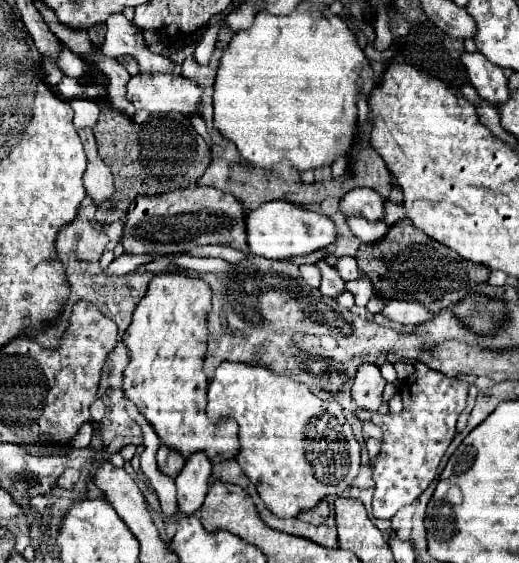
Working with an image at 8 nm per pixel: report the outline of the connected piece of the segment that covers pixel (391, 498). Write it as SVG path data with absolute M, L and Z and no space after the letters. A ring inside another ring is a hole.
M417 362L415 374L403 380L399 394L405 404L401 414L383 416L375 412L371 416L371 422L383 430L383 446L373 468L373 516L385 520L391 520L399 508L415 502L435 478L439 462L455 436L457 418L467 406L469 384Z

